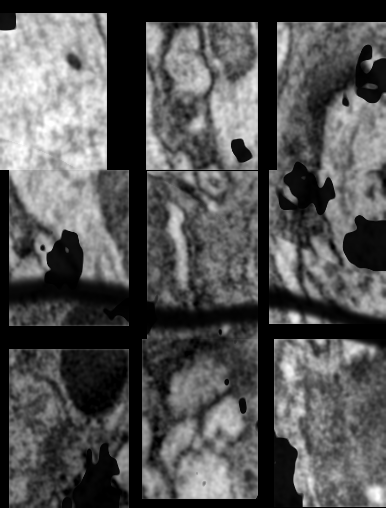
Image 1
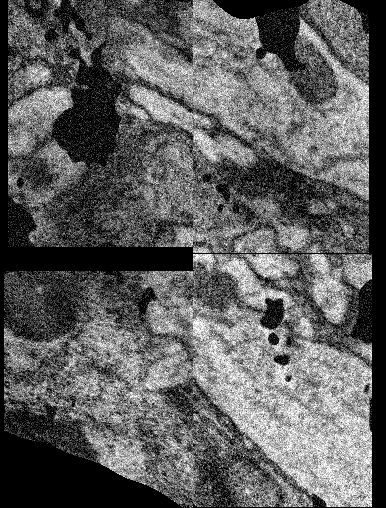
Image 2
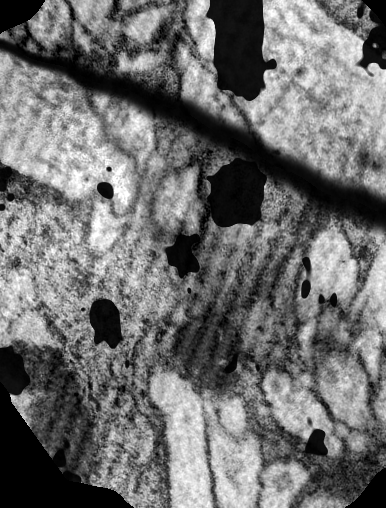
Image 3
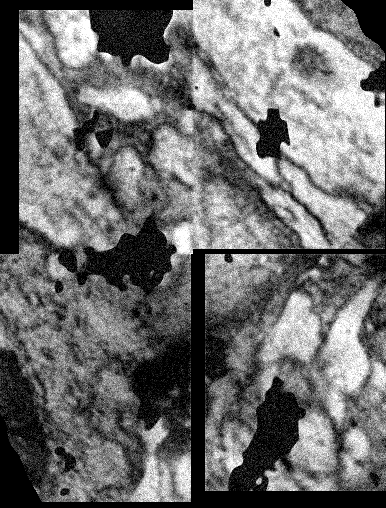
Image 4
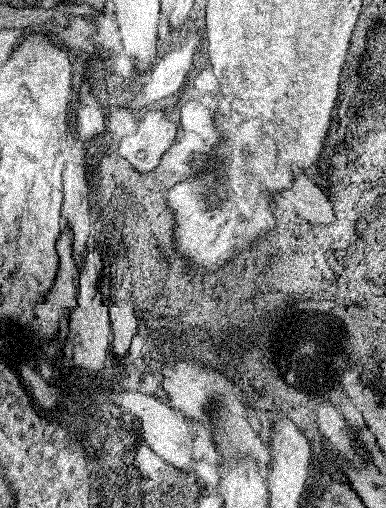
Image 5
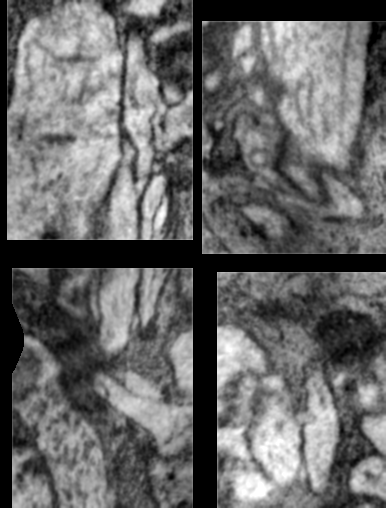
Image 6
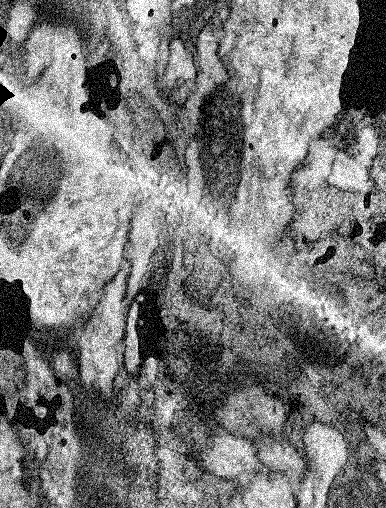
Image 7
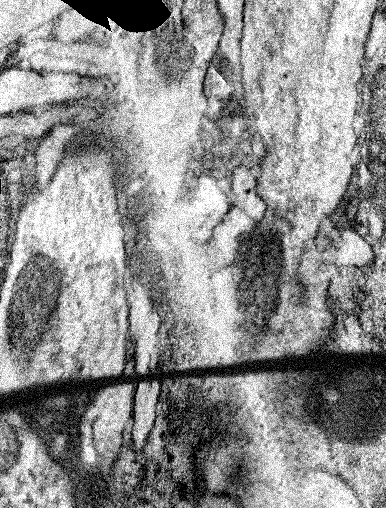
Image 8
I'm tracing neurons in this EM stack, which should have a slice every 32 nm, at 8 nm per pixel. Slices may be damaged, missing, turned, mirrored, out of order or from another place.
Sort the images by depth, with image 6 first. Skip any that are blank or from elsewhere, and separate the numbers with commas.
6, 3, 4, 5, 2, 8, 7, 1

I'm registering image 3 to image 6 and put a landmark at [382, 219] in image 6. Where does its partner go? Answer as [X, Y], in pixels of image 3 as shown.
[88, 255]

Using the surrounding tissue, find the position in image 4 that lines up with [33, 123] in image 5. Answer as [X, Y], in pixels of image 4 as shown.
[249, 61]

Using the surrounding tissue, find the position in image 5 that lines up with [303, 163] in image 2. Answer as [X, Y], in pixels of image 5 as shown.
[56, 138]

